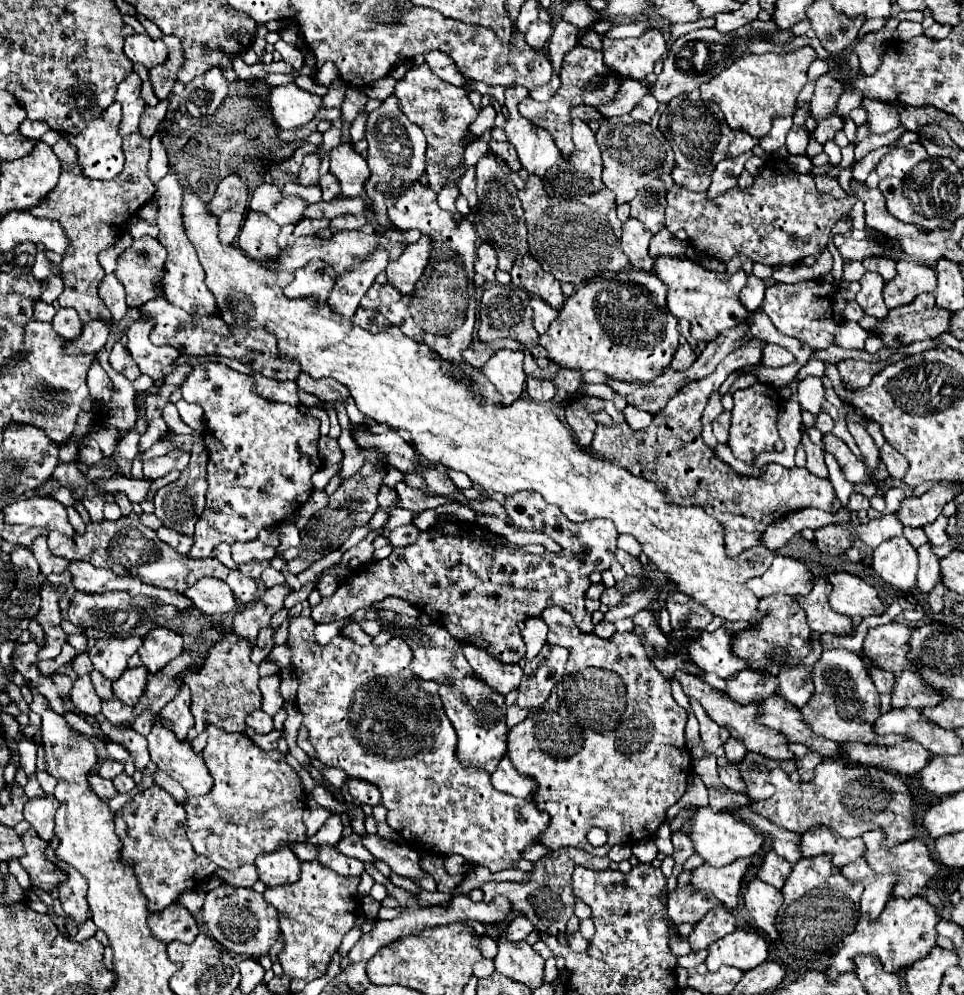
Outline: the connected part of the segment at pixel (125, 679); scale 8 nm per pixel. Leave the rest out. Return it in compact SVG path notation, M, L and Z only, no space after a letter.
M143 665L135 667L135 669L127 669L121 675L121 679L117 679L113 683L113 695L121 703L135 707L139 703L139 697L145 691L145 685L147 685L147 669Z

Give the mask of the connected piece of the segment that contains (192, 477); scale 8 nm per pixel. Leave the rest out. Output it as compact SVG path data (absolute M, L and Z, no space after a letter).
M195 433L195 443L191 449L191 461L189 467L185 467L185 471L181 471L179 479L175 483L169 483L167 487L159 489L155 493L155 515L163 521L165 527L181 531L185 535L193 535L195 531L195 523L201 515L201 511L205 509L205 491L207 491L207 461L209 461L209 451L205 451L205 443L201 443L201 433Z

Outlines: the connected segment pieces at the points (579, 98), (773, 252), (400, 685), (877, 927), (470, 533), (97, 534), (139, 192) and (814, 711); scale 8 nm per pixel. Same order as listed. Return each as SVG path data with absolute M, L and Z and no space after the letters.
M577 45L563 59L563 65L561 65L561 87L551 97L551 101L537 103L535 99L527 97L525 101L519 103L519 111L531 123L537 123L539 127L545 127L551 133L557 149L563 155L573 153L573 141L571 141L571 107L575 107L575 105L593 105L593 107L597 107L601 103L609 101L609 87L613 87L613 83L609 83L609 79L613 81L613 71L609 71L603 65L601 51L593 51L593 49Z
M777 157L777 159L767 161L765 169L759 175L755 175L751 187L747 187L747 189L733 187L733 189L725 191L723 195L717 195L715 199L705 199L705 193L693 193L679 185L673 185L667 191L665 227L671 233L683 229L699 253L721 259L723 263L727 263L735 253L739 253L739 255L753 259L755 263L777 267L777 265L797 263L809 255L819 257L821 249L827 243L827 235L831 233L831 227L837 221L849 217L847 211L851 211L855 201L857 201L855 197L845 197L845 199L837 201L829 193L819 193L815 189L815 181L811 175L799 175L799 173L791 171L789 165Z
M295 617L289 623L289 645L291 645L291 653L293 653L293 663L295 663L293 671L295 671L295 677L299 681L297 707L303 713L303 725L309 729L309 741L315 747L315 757L321 763L329 765L329 767L341 767L349 777L365 779L365 781L377 785L379 791L381 791L381 805L387 809L387 819L385 819L387 825L391 829L395 829L405 839L405 843L409 847L417 849L417 851L431 851L431 853L437 853L437 855L443 855L443 857L457 853L457 855L465 857L473 865L487 867L491 873L497 873L497 871L513 867L513 863L521 859L521 849L533 845L537 841L537 835L541 835L541 831L545 831L545 827L549 825L549 815L541 813L535 807L533 801L517 799L517 797L511 797L511 795L505 795L505 793L497 791L491 785L491 779L489 779L489 775L483 769L461 765L461 761L459 761L459 757L455 753L457 751L457 735L455 735L455 729L453 729L453 725L449 723L449 719L445 715L441 699L439 699L439 693L437 693L439 685L435 681L417 679L417 675L413 675L413 671L409 671L411 655L409 655L407 643L401 637L393 637L383 647L373 647L373 645L361 647L355 641L337 635L337 637L331 639L331 643L319 645L315 641L315 633L313 631L315 631L315 621L311 617Z
M919 895L911 899L899 899L899 897L889 899L883 913L877 917L877 921L869 921L867 915L859 917L855 931L845 937L837 955L831 957L831 963L827 969L829 979L833 979L833 975L853 971L853 955L859 955L859 953L875 953L883 957L883 969L889 973L907 969L917 959L923 959L925 955L929 955L929 951L935 947L935 941L937 941L935 925L939 921L941 921L939 911Z
M533 491L505 497L503 505L511 527L551 537L559 543L561 553L545 551L541 555L531 555L519 545L499 537L483 536L481 530L475 529L475 523L438 522L419 533L413 545L395 547L387 559L365 563L363 569L353 571L343 579L337 595L323 599L313 609L313 619L317 623L339 621L357 609L369 607L373 601L393 595L421 609L433 623L441 623L459 643L485 647L485 651L503 663L517 663L523 657L517 621L539 617L551 605L567 609L577 627L583 633L591 633L593 621L583 605L585 591L591 585L589 573L605 571L615 561L617 529L607 519L573 523L559 507L545 503L541 495Z
M135 513L129 517L117 519L117 521L101 521L101 523L87 523L85 535L73 535L69 537L49 537L49 551L53 555L65 557L69 561L87 561L93 567L111 569L117 575L133 575L139 577L147 585L155 585L161 589L173 589L183 593L191 585L195 585L203 577L215 577L225 581L235 597L241 603L253 603L257 593L257 583L249 577L245 577L241 571L227 569L215 555L209 555L205 559L193 559L189 555L181 555L173 551L173 547L165 545L157 533L147 535L151 529L147 529Z
M139 133L128 135L123 139L122 149L127 159L123 171L111 181L93 181L81 175L81 167L77 167L77 151L73 151L69 141L61 137L53 145L53 151L61 161L59 183L37 207L29 209L35 217L51 217L61 221L65 233L69 235L69 251L63 255L61 263L61 279L65 283L65 289L57 301L61 307L73 307L83 323L111 317L109 309L97 295L97 285L105 275L97 261L97 253L113 245L115 237L119 237L119 233L127 227L123 223L127 223L137 213L137 209L141 209L155 193L155 185L147 177L147 165L143 163L143 159L149 163L149 139L141 137Z
M833 649L823 651L821 659L813 665L813 683L815 693L809 699L809 703L801 709L805 721L811 725L811 729L831 741L837 743L901 743L907 741L907 735L887 735L879 737L873 731L873 723L877 721L879 713L879 693L869 679L861 659L857 653L847 649Z

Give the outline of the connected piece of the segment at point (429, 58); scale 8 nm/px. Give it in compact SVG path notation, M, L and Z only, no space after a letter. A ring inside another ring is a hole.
M429 51L423 55L425 57L425 63L429 65L429 69L439 77L443 79L445 83L451 83L451 85L463 85L467 79L457 71L457 67L451 63L451 59L447 55L441 55L441 51Z

